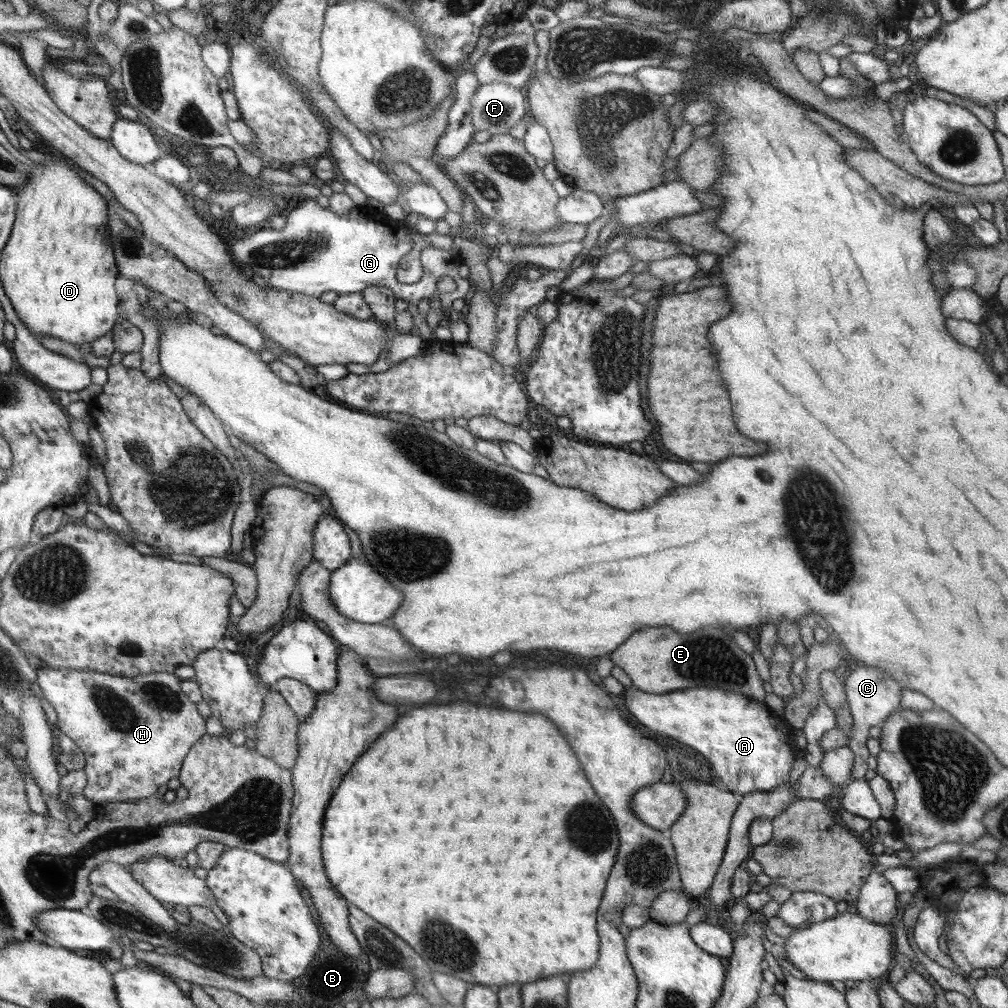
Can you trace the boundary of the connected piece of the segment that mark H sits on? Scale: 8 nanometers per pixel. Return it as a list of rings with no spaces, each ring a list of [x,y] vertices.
[[[49,665],[46,668],[36,669],[36,684],[40,686],[44,698],[50,701],[58,715],[58,723],[55,725],[56,731],[63,732],[80,747],[85,756],[84,770],[87,776],[87,785],[83,795],[94,804],[99,805],[102,802],[126,802],[134,799],[145,799],[155,796],[158,786],[166,784],[171,778],[181,777],[185,758],[201,738],[206,734],[204,728],[204,716],[198,714],[196,703],[191,700],[189,695],[181,688],[181,679],[171,672],[142,673],[134,678],[111,675],[110,673],[94,672],[91,670],[74,669],[55,669]]]

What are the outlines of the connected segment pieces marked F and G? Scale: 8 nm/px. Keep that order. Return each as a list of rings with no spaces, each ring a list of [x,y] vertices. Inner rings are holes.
[[[500,82],[479,85],[470,100],[470,119],[472,119],[475,131],[488,131],[491,135],[510,133],[510,129],[529,115],[528,111],[525,89],[514,88],[510,84]]]
[[[304,199],[302,202],[298,203],[297,207],[294,207],[293,210],[291,210],[289,213],[286,213],[286,225],[284,228],[282,228],[282,230],[273,230],[271,228],[260,230],[259,232],[252,234],[252,236],[248,236],[248,238],[237,240],[234,242],[234,244],[232,244],[232,246],[230,246],[230,249],[233,250],[233,257],[236,261],[238,261],[238,264],[242,264],[242,266],[248,266],[248,272],[252,272],[253,274],[260,274],[260,276],[266,280],[266,284],[270,285],[271,287],[277,288],[279,291],[288,291],[291,293],[311,296],[314,298],[320,298],[325,292],[338,292],[339,295],[349,295],[356,292],[361,293],[367,286],[385,286],[394,293],[394,296],[397,299],[400,298],[400,300],[406,300],[408,304],[418,305],[421,300],[426,300],[426,298],[429,299],[438,296],[438,300],[440,300],[443,309],[446,310],[452,307],[454,300],[458,300],[458,298],[465,299],[465,296],[470,296],[470,292],[474,292],[475,284],[472,284],[470,282],[470,279],[465,273],[465,266],[462,263],[462,252],[455,249],[447,251],[432,246],[426,246],[422,250],[420,257],[423,266],[423,275],[420,281],[417,283],[408,284],[398,282],[398,280],[396,280],[396,268],[394,268],[394,264],[396,264],[396,262],[398,262],[398,260],[400,260],[404,254],[408,254],[408,252],[412,250],[412,238],[408,236],[408,230],[406,230],[407,226],[404,226],[405,223],[405,221],[392,220],[391,218],[384,218],[384,216],[382,216],[382,226],[380,226],[380,222],[378,222],[378,214],[370,214],[370,216],[368,216],[368,214],[362,214],[360,210],[356,210],[356,206],[352,207],[348,212],[339,215],[330,207],[321,206],[315,200]],[[442,276],[450,276],[450,278],[453,278],[455,280],[457,287],[454,291],[450,293],[438,293],[436,282],[438,282],[438,279],[442,278]]]

